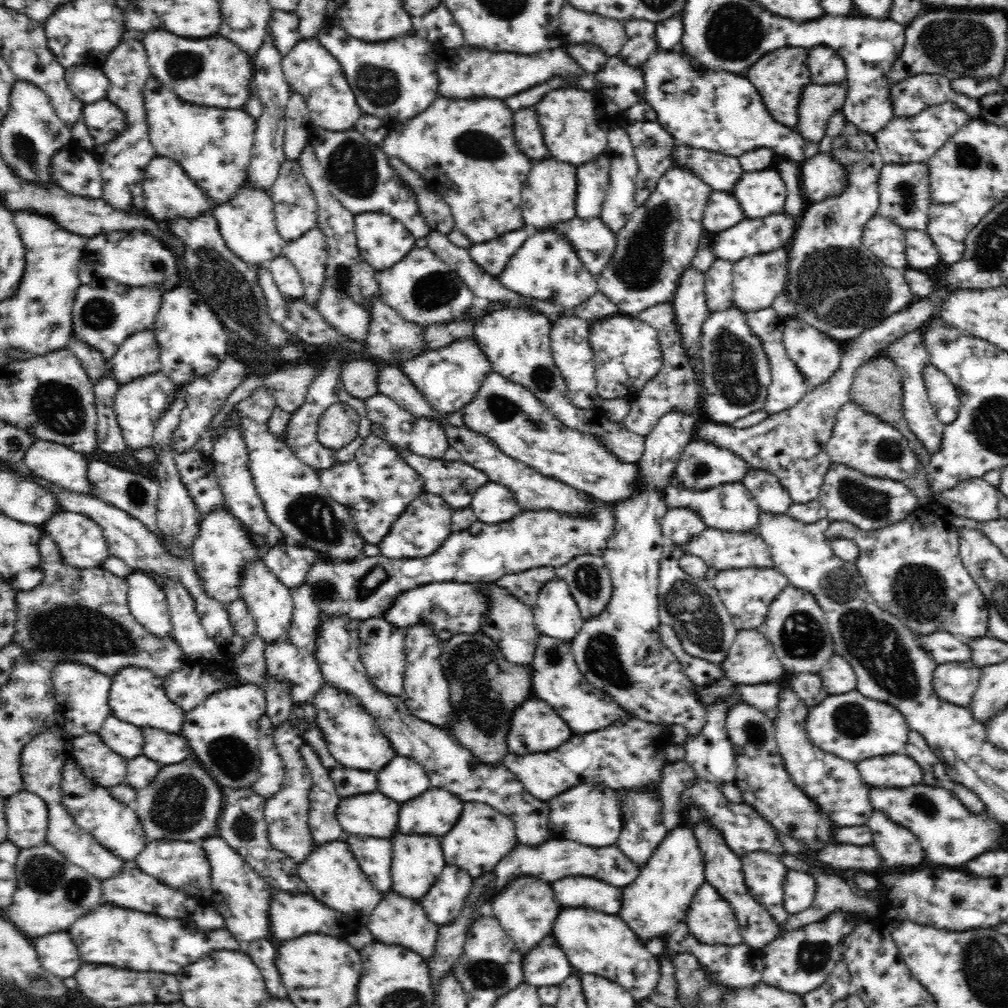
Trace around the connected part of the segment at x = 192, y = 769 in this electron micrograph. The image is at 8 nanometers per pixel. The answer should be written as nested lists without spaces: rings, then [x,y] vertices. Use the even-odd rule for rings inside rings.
[[[188,758],[178,764],[163,766],[156,779],[137,791],[136,799],[129,804],[130,809],[138,815],[147,839],[199,842],[200,838],[208,838],[216,828],[218,816],[221,816],[223,789],[206,770],[202,770],[198,760],[194,762]]]

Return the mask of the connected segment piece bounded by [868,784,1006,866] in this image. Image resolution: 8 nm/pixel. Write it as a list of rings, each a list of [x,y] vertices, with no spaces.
[[[924,784],[907,788],[869,788],[869,799],[873,810],[883,814],[902,827],[910,829],[919,840],[925,856],[930,862],[960,866],[980,856],[982,852],[998,848],[998,836],[1004,836],[1004,828],[987,812],[980,816],[971,814],[960,800],[944,788],[930,788]]]

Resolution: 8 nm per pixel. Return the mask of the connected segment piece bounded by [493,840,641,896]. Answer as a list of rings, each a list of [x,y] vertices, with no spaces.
[[[548,840],[546,844],[538,846],[528,846],[519,844],[512,848],[512,851],[504,856],[502,860],[495,866],[495,879],[493,880],[494,896],[514,878],[519,876],[531,875],[540,876],[546,882],[556,882],[560,878],[566,876],[592,876],[592,878],[600,878],[608,884],[614,886],[628,886],[630,882],[634,882],[641,868],[638,868],[632,860],[628,860],[626,854],[620,852],[618,846],[610,846],[610,848],[588,848],[584,844],[576,844],[576,842],[566,842],[566,840]]]

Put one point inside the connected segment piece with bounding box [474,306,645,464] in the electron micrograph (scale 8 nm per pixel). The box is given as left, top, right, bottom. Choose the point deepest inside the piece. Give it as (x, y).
(516, 342)

